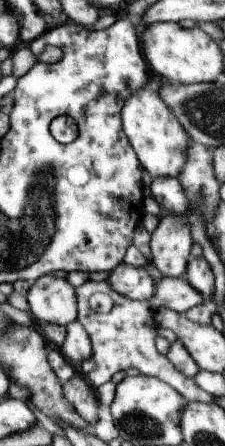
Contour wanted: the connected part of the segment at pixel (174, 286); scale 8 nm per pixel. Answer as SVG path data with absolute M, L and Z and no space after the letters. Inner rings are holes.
M159 276L156 281L151 306L165 307L177 313L187 312L191 307L209 304L209 301L186 281L180 278Z

